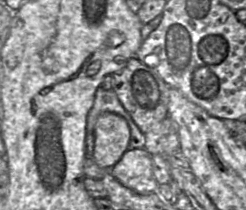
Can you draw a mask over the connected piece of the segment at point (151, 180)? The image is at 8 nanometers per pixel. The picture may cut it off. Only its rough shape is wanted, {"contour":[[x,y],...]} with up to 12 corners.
{"contour":[[130,148],[109,170],[125,187],[157,192],[151,155]]}

